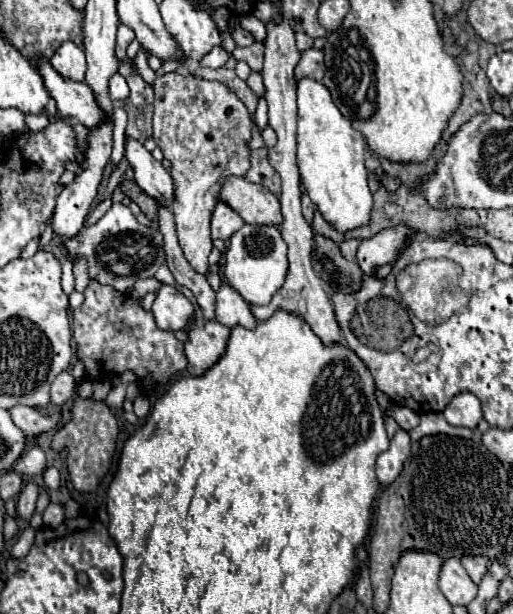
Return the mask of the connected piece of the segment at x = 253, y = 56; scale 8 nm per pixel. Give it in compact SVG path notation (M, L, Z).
M254 43L252 47L236 47L232 51L236 61L244 61L250 65L252 71L260 73L262 71L262 55L264 55L264 45L262 43Z

